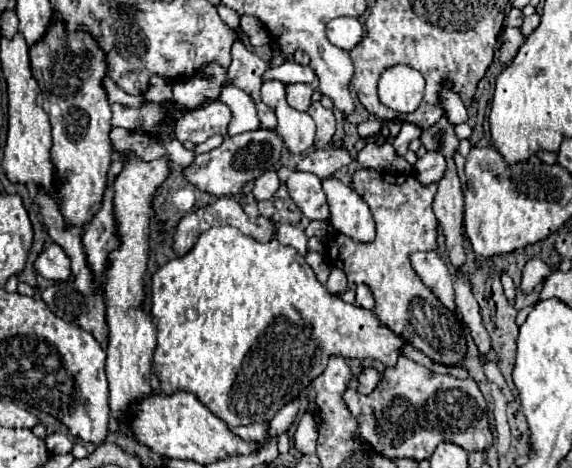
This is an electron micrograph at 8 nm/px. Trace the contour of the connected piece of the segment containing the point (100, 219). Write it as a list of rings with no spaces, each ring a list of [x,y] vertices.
[[[114,161],[110,167],[110,173],[108,173],[108,189],[104,193],[102,207],[94,215],[94,219],[88,223],[88,227],[84,227],[84,233],[82,233],[82,245],[86,249],[88,263],[96,275],[96,279],[100,279],[100,281],[102,281],[102,273],[106,269],[108,251],[118,247],[116,223],[114,223],[114,215],[112,215],[112,197],[114,197],[112,181],[120,173],[120,169],[122,169],[122,161]]]

